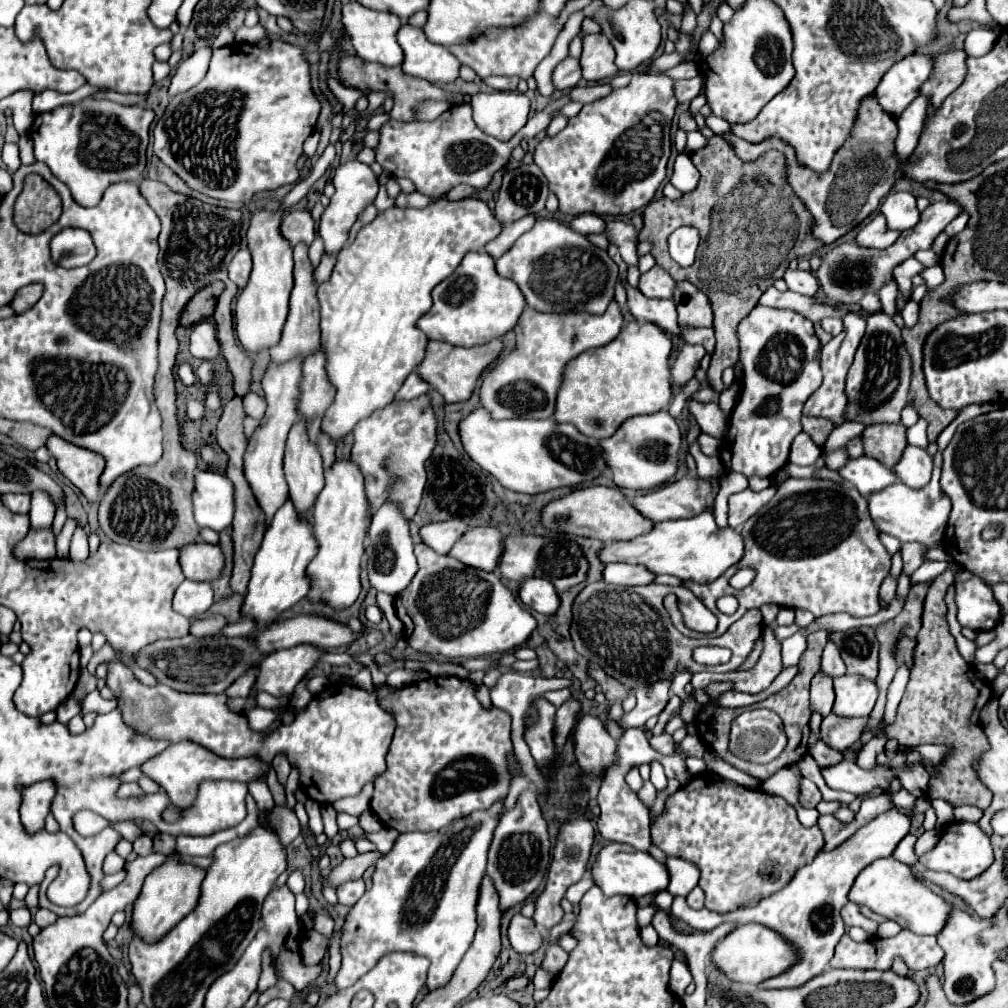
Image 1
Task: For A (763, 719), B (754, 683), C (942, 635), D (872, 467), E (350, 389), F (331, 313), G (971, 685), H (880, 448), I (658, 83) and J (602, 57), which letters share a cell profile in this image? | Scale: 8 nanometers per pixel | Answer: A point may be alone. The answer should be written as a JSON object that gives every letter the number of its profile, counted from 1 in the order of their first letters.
{"A":1,"B":2,"C":3,"D":4,"E":5,"F":5,"G":3,"H":6,"I":7,"J":8}

